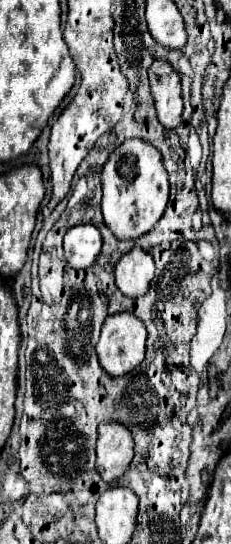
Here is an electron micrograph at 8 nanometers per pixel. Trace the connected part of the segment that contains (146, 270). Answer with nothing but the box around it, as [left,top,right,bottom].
[115,247,155,299]

